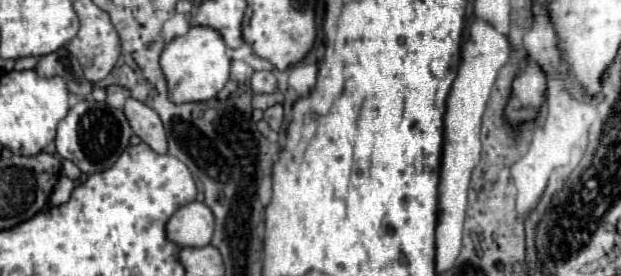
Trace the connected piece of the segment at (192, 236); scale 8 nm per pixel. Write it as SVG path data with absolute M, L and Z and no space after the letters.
M200 201L180 207L168 221L168 237L184 247L204 247L212 241L212 233L214 213Z

